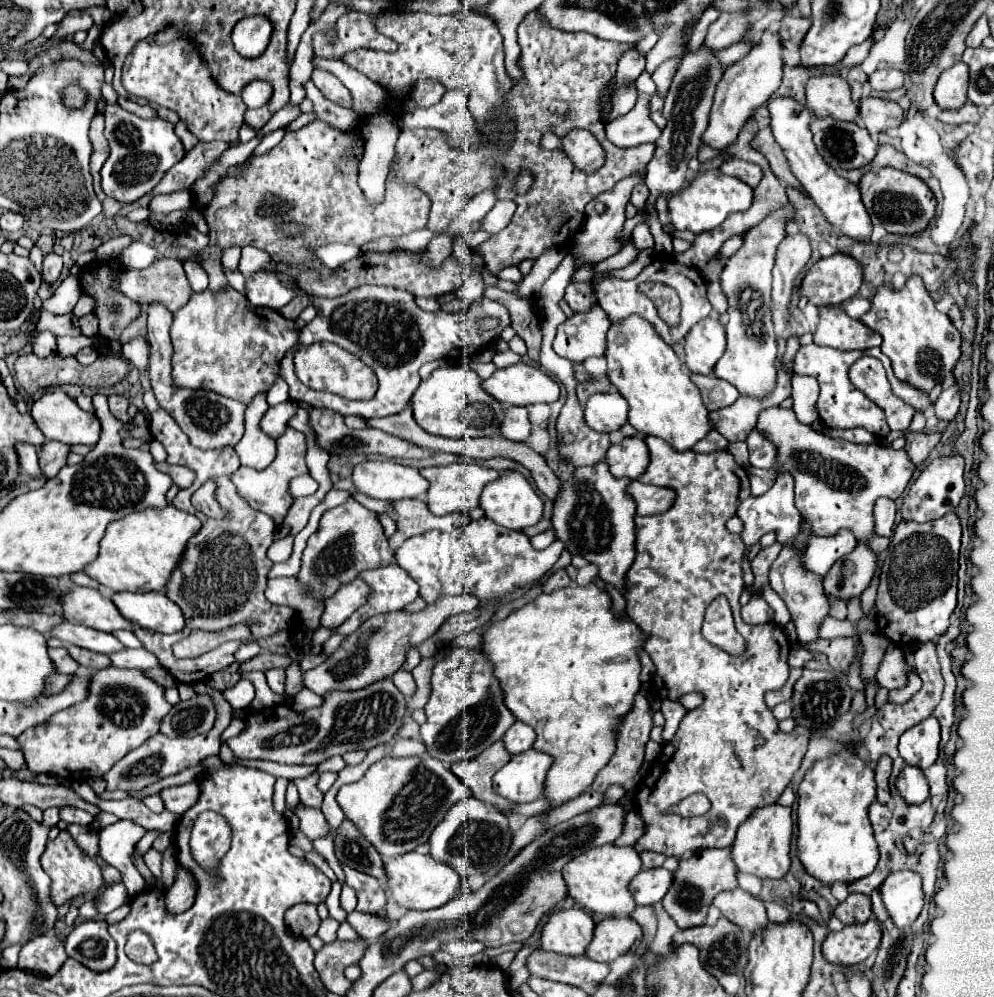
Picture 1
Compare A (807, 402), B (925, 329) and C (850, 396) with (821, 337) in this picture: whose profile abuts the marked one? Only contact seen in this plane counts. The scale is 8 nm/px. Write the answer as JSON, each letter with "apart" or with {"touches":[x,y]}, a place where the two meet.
{"A":"apart","B":{"touches":[873,330]},"C":{"touches":[838,348]}}

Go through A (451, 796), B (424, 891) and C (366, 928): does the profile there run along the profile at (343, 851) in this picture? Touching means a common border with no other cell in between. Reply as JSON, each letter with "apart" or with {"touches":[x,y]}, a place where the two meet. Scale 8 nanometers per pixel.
{"A":{"touches":[363,837]},"B":{"touches":[385,869]},"C":"apart"}

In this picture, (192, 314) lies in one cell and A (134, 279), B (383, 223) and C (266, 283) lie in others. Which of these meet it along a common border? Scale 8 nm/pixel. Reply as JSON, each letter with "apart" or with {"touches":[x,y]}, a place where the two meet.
{"A":{"touches":[184,304]},"B":{"touches":[217,292]},"C":{"touches":[250,303]}}

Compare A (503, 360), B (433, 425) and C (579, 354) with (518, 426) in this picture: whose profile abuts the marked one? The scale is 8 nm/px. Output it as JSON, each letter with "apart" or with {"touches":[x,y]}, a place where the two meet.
{"A":"apart","B":{"touches":[501,421]},"C":"apart"}

